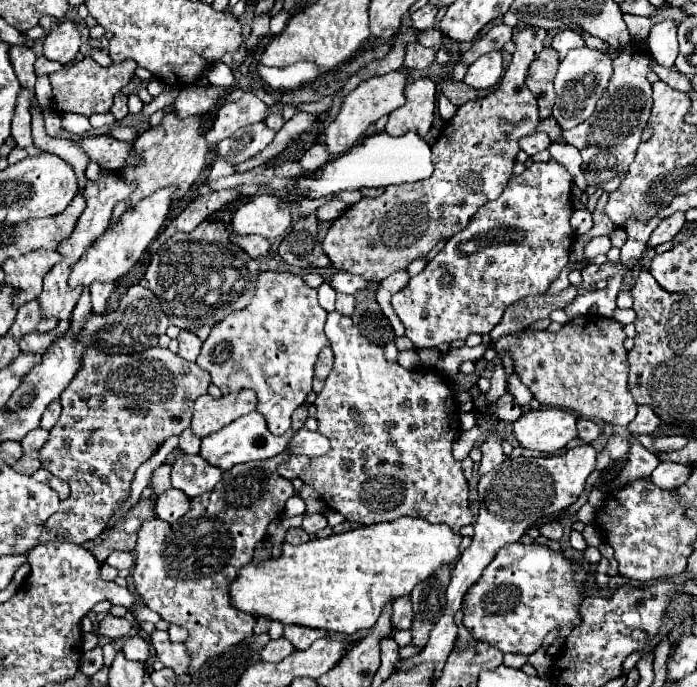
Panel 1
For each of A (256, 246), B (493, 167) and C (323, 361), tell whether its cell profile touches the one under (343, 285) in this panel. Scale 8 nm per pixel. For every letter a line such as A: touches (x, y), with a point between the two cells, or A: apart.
A: apart
B: touches (354, 274)
C: apart

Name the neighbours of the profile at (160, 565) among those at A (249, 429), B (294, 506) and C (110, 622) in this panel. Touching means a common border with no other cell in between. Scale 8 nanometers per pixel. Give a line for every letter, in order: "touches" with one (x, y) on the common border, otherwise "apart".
A: touches (255, 460)
B: touches (285, 503)
C: apart

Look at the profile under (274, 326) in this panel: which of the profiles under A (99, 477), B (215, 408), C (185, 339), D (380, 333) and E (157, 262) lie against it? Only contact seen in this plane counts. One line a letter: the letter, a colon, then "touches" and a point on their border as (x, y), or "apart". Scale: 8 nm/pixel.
A: touches (205, 370)
B: touches (243, 389)
C: touches (199, 352)
D: apart
E: touches (246, 306)

